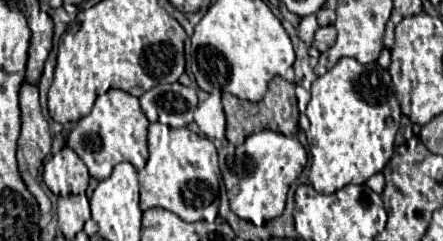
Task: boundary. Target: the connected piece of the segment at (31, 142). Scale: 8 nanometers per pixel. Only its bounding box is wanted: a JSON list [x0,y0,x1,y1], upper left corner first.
[17,83,51,213]

